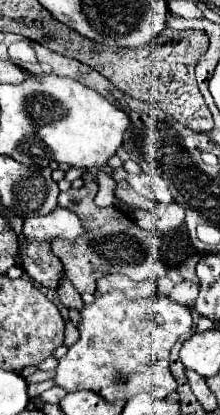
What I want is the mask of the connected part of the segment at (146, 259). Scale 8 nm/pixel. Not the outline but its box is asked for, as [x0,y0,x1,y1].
[51,187,199,307]

